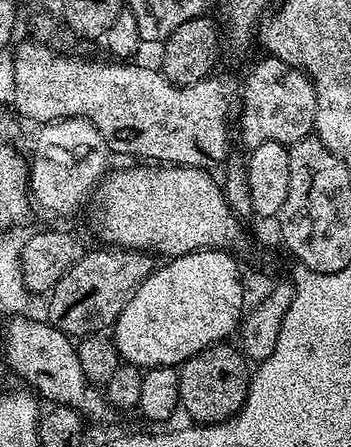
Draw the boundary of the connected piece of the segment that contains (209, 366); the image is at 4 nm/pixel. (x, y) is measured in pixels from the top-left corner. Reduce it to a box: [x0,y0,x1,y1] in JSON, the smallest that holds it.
[180,344,250,423]

